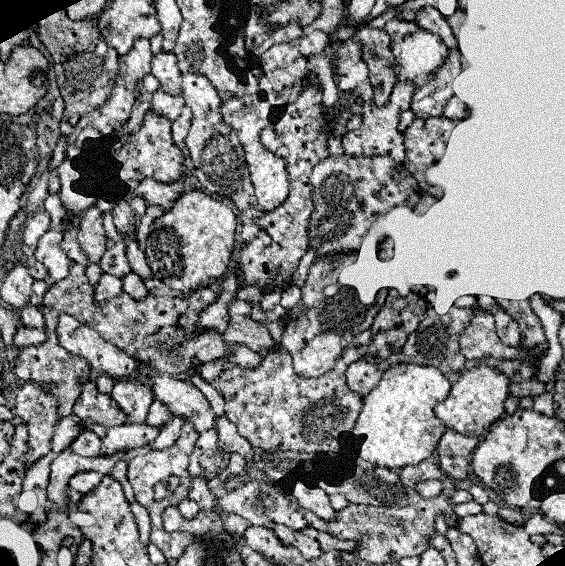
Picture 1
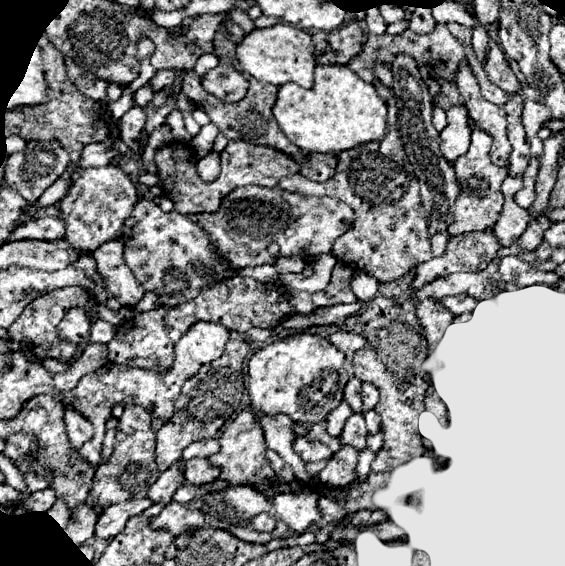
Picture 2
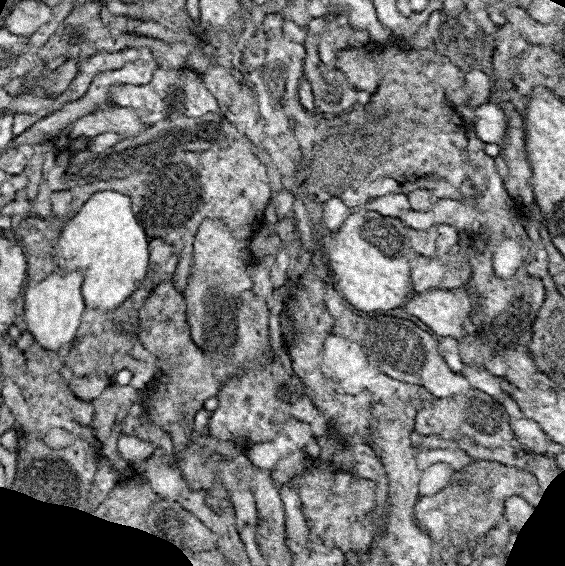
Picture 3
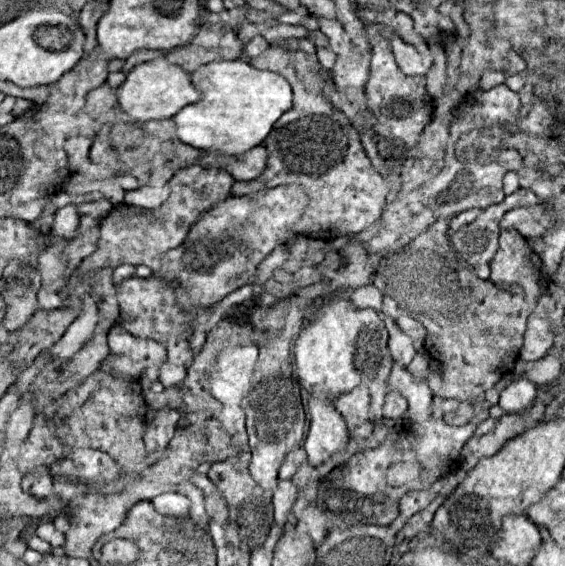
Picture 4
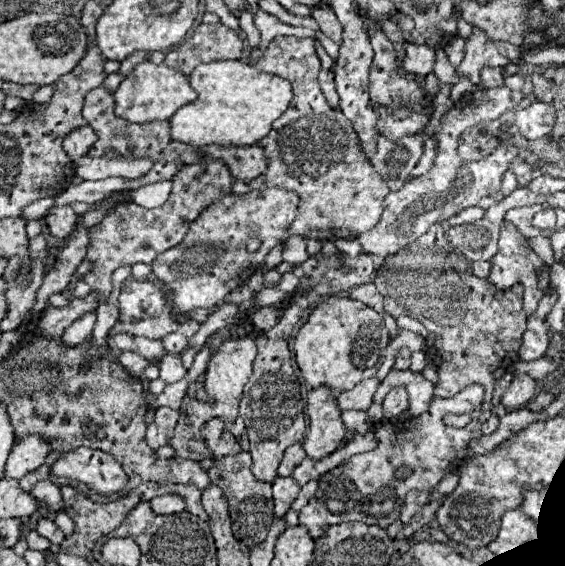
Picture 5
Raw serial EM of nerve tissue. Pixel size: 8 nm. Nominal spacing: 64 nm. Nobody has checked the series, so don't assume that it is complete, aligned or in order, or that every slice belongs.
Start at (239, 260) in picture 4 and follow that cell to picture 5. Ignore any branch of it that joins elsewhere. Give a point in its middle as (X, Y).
(212, 261)

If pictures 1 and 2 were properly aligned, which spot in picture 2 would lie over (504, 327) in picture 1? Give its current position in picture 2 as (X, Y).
(205, 71)

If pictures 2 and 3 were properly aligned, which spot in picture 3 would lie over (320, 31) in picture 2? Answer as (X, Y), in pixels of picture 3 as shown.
(28, 264)

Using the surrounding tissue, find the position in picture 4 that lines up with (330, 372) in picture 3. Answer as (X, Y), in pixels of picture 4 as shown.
(224, 365)

